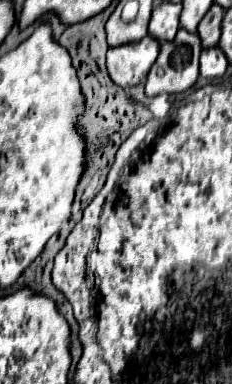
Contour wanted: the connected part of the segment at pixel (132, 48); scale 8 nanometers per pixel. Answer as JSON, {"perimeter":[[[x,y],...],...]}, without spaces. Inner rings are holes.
{"perimeter":[[[147,35],[141,41],[119,45],[107,51],[109,77],[123,89],[137,85],[151,69],[157,59],[159,43],[155,37]]]}

